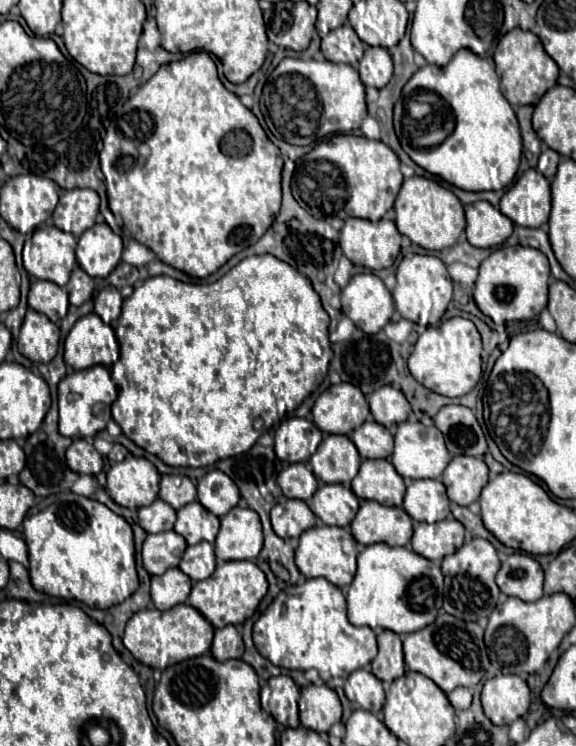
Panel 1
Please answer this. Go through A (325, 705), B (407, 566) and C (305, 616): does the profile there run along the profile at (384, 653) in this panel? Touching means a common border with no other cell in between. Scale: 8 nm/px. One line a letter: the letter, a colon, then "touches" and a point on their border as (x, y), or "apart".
A: apart
B: touches (392, 631)
C: touches (377, 650)

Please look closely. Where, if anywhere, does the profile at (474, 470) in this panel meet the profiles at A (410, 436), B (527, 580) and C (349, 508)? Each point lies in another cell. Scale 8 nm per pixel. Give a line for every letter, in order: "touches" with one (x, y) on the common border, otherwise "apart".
A: touches (444, 468)
B: apart
C: apart

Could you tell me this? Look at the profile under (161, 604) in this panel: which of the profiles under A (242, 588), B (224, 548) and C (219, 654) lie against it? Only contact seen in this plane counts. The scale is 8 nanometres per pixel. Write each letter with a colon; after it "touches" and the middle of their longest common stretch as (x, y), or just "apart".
A: touches (190, 591)
B: apart
C: apart

